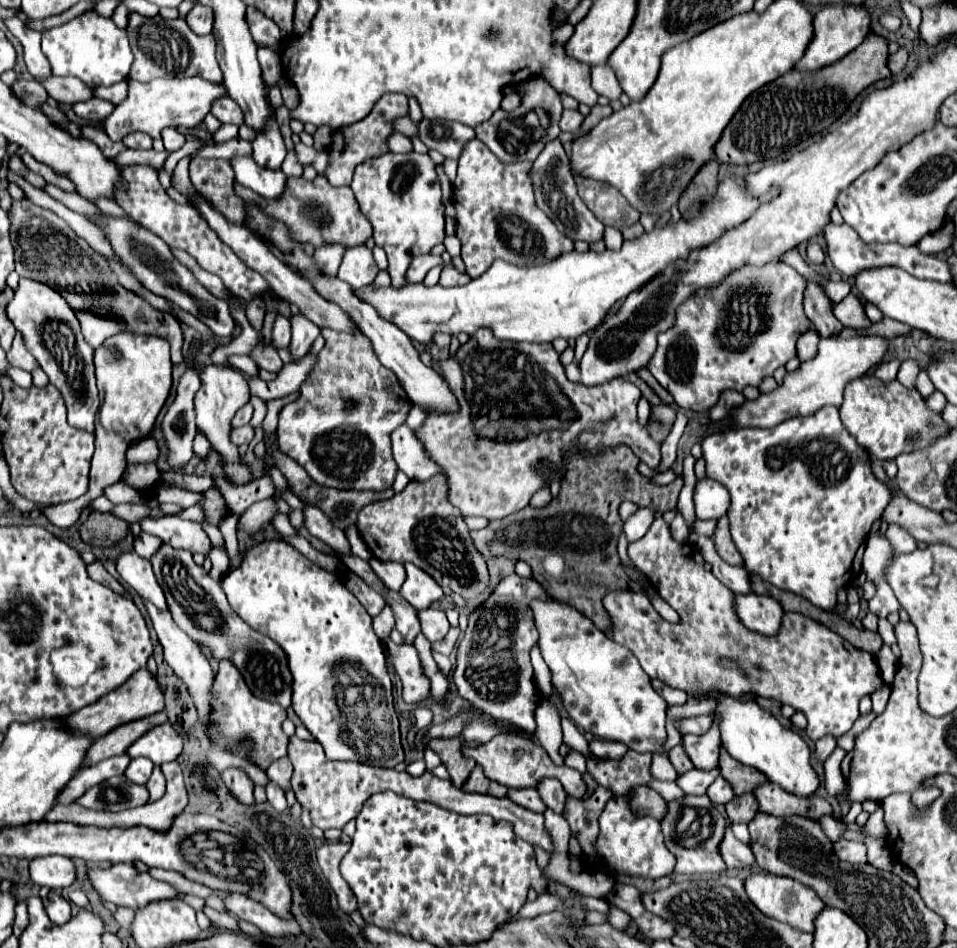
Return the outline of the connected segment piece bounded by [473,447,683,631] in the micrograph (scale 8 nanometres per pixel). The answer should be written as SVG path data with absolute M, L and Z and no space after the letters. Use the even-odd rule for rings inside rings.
M629 447L609 449L609 453L601 453L601 457L569 457L561 491L549 505L541 509L527 505L509 517L491 521L485 529L473 531L473 541L485 559L503 555L515 561L527 561L533 567L533 579L537 579L551 597L573 605L593 619L601 631L609 631L611 617L603 607L603 597L611 591L627 591L631 581L617 553L617 539L623 533L623 521L617 509L627 499L639 507L675 509L681 487L681 477L669 485L655 485L649 477L641 475L637 471L637 457ZM549 555L559 555L563 561L561 573L555 575L545 569L543 563Z

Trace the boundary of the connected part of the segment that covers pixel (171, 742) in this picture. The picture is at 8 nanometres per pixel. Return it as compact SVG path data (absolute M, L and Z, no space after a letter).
M169 723L157 725L143 737L139 737L129 749L127 755L131 759L135 757L147 757L155 765L163 765L167 761L177 759L177 755L183 749L183 739L177 735L175 729L171 729Z

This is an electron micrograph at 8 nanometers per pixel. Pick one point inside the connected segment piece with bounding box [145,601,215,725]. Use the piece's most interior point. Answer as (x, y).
(184, 656)

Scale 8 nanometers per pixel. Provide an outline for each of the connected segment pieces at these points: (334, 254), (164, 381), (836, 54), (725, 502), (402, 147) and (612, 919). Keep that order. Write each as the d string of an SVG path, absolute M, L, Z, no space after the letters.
M325 245L321 249L315 249L313 259L315 259L317 269L325 273L325 277L335 277L343 253L345 253L345 247L341 245Z
M123 331L107 337L103 345L95 349L95 377L101 393L101 407L95 421L95 455L91 461L89 493L77 501L45 507L43 511L53 525L71 527L89 501L103 495L105 485L121 481L127 467L125 451L129 443L151 433L155 419L169 397L171 369L173 363L169 357L169 343L161 337Z
M825 5L815 13L813 37L805 49L805 55L795 63L795 71L817 71L853 51L869 33L869 15L859 5Z
M701 479L695 487L695 515L699 519L719 519L727 515L727 509L731 505L729 491L713 481L713 479Z
M393 133L387 139L387 147L395 153L407 153L411 151L411 139L407 139L403 133Z
M613 909L613 911L609 913L609 923L611 923L615 929L619 929L619 931L627 931L627 927L629 927L629 923L631 923L631 917L629 917L625 911L621 911L621 909Z

